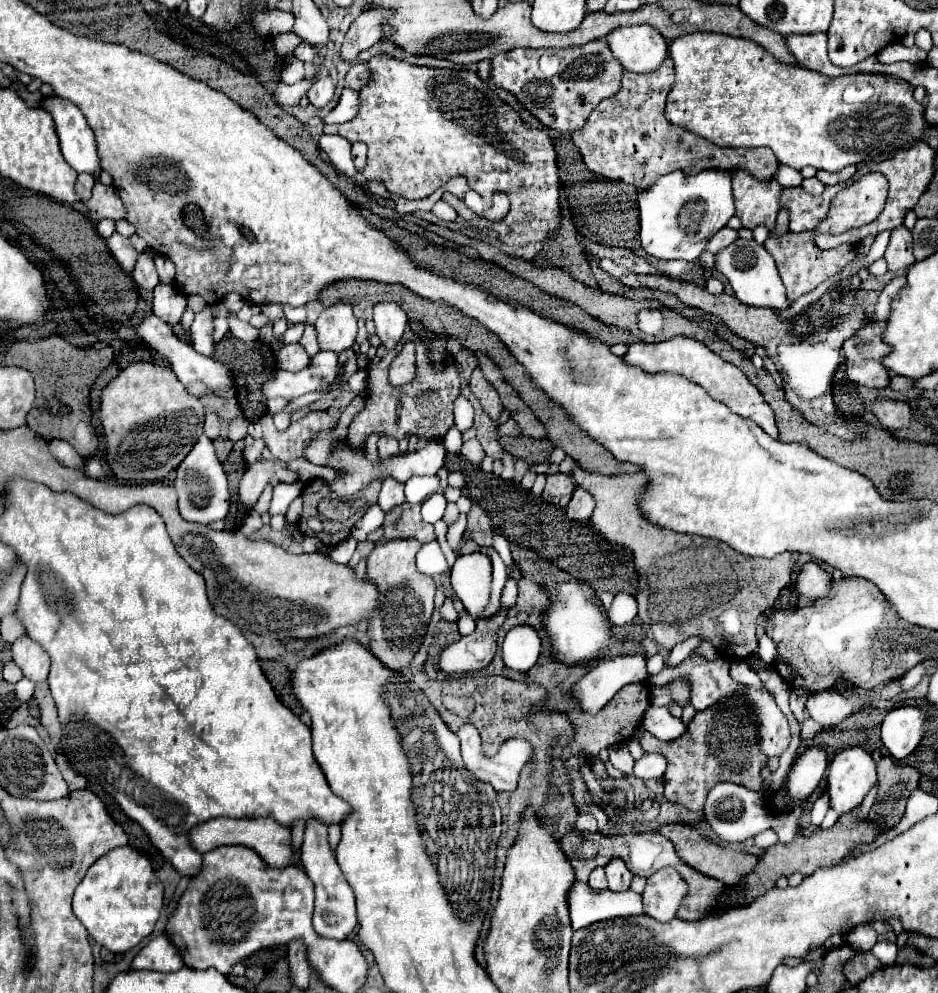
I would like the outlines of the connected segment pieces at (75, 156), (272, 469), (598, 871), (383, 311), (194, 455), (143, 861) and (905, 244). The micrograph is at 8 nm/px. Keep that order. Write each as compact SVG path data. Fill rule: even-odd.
M56 95L42 99L40 107L52 115L62 155L70 163L70 167L76 169L78 173L92 173L92 175L100 171L94 133L88 127L82 111L68 99Z
M256 461L248 467L244 477L240 479L238 485L238 499L244 503L248 509L256 505L256 499L264 491L266 483L275 479L280 482L290 483L290 469L285 469L274 463L274 461Z
M596 867L590 875L590 881L588 885L596 891L602 891L602 889L608 889L608 883L606 883L606 875L604 875L604 869L602 867Z
M378 303L374 307L374 325L382 345L386 349L394 349L402 339L406 315L400 311L400 307L396 307L396 303Z
M202 435L194 449L186 455L186 459L180 463L176 471L176 481L174 487L180 495L180 515L188 521L196 521L202 525L210 525L214 521L220 521L226 517L228 507L230 507L230 491L228 491L228 479L222 469L222 463L218 461L214 453L212 441Z
M116 847L96 859L74 893L74 913L88 935L112 953L124 953L146 939L160 915L164 887L156 879L146 854L133 847Z
M898 227L892 231L884 259L888 261L888 269L894 273L908 269L916 261L912 253L912 233L906 227Z

